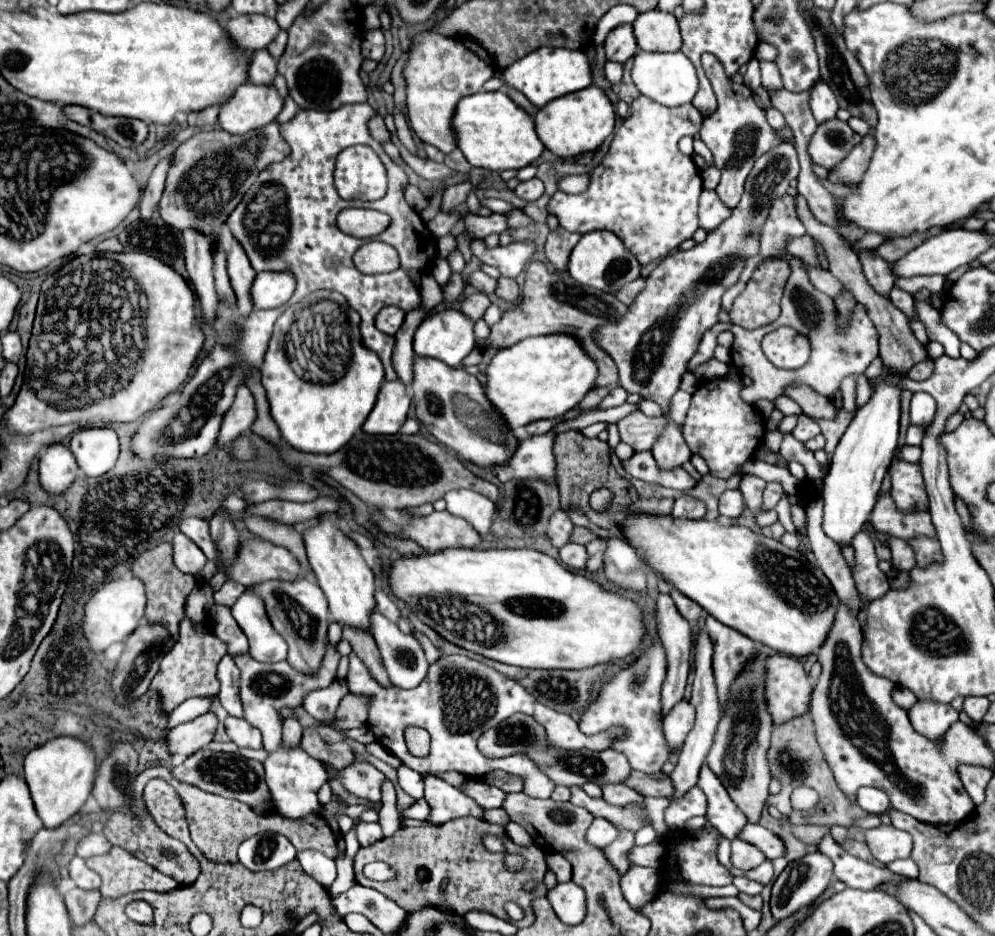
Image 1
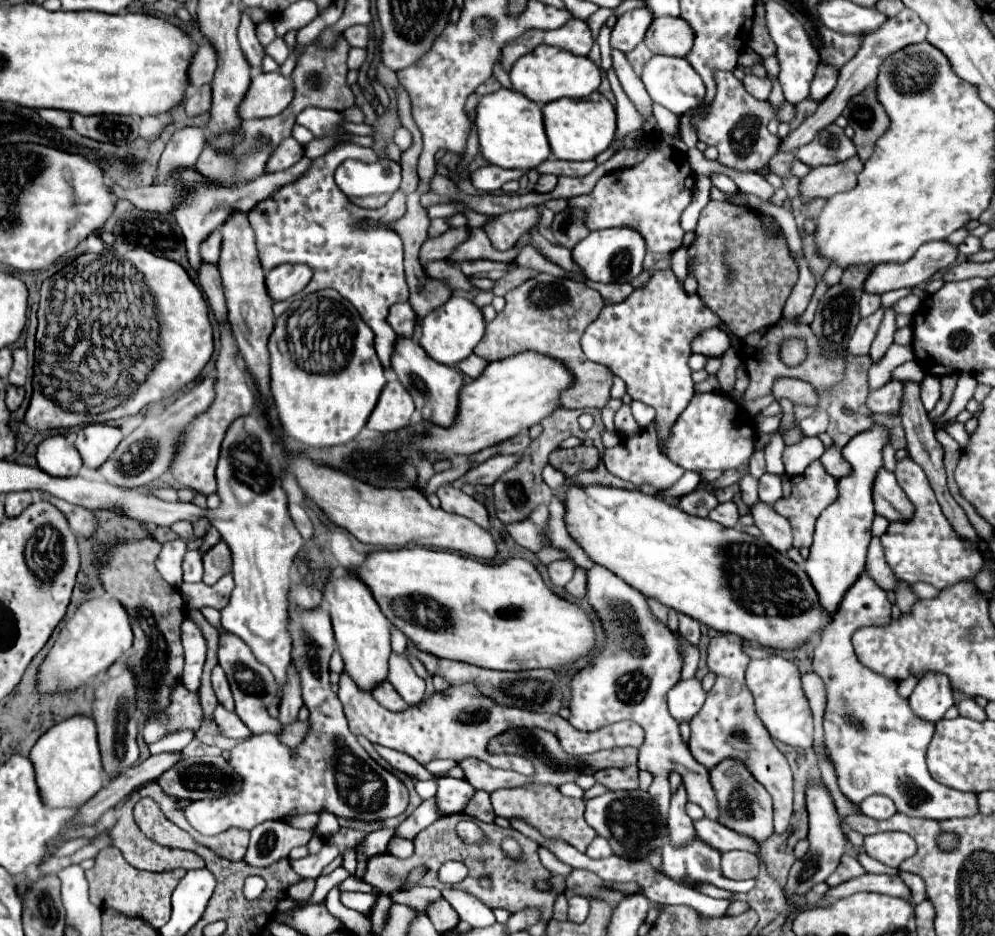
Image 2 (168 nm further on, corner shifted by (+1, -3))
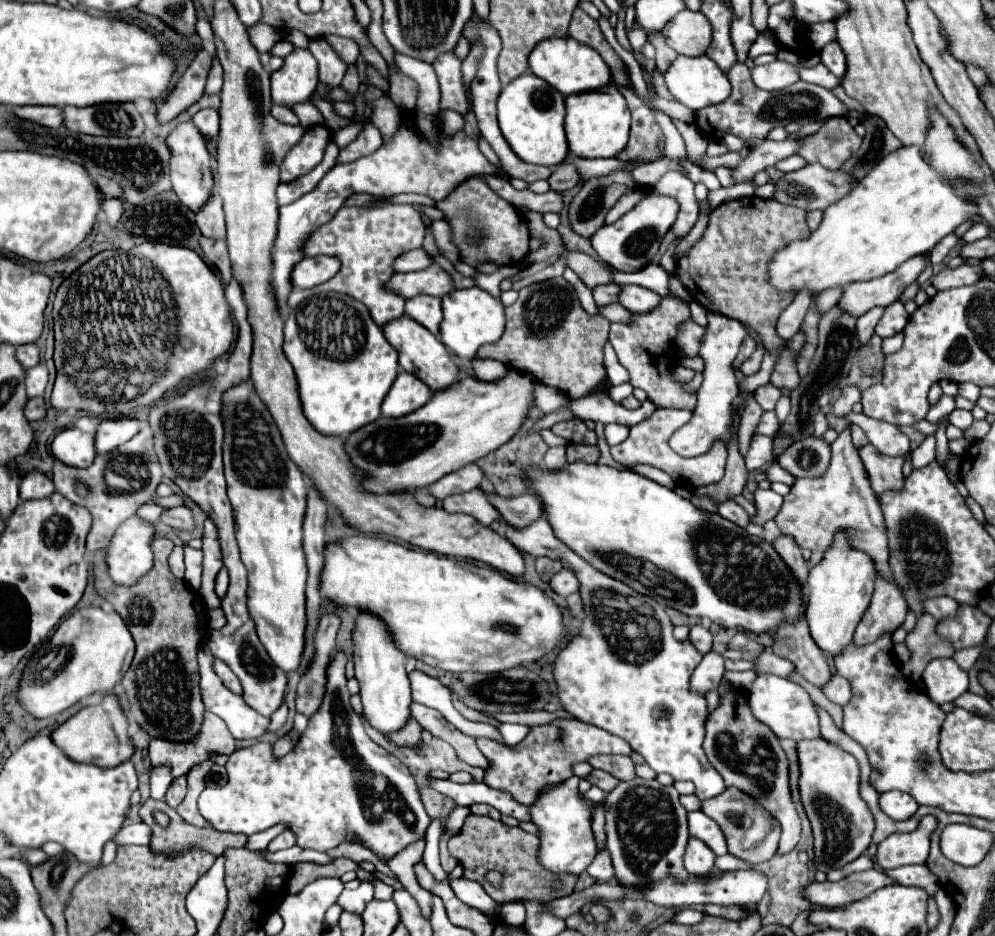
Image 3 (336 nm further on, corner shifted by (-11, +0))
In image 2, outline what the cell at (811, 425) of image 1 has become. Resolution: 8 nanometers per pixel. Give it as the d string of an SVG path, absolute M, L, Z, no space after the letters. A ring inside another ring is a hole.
M817 409L811 417L803 419L799 425L801 425L803 435L807 435L807 437L817 437L819 433L827 431L827 423L829 423L829 415L827 415L823 409Z

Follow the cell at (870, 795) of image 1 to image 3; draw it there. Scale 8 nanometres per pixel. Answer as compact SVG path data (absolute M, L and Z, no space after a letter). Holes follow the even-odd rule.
M891 790L891 792L883 792L879 796L879 806L881 810L893 818L893 820L907 820L915 814L915 810L919 808L919 804L905 792L899 790Z

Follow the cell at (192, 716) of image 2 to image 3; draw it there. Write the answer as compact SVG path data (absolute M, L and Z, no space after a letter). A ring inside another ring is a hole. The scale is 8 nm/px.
M205 712L203 724L199 734L191 742L171 742L167 738L151 738L149 744L149 756L153 766L161 762L169 762L173 776L185 774L193 764L205 760L209 754L231 754L235 750L235 738L227 730L225 722Z

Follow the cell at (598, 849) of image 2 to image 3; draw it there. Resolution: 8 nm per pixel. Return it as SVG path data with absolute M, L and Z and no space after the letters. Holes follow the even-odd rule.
M607 850L597 852L597 856L593 858L593 862L587 868L589 876L593 876L595 880L611 880L613 878L613 864L611 864L611 854Z

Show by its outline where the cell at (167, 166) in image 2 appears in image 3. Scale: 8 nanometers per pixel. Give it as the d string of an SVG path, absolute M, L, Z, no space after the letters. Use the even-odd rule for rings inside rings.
M209 108L201 110L199 114L193 116L193 124L199 130L201 138L209 138L209 142L215 140L217 134L219 134L219 114L217 114L217 110L209 110Z

